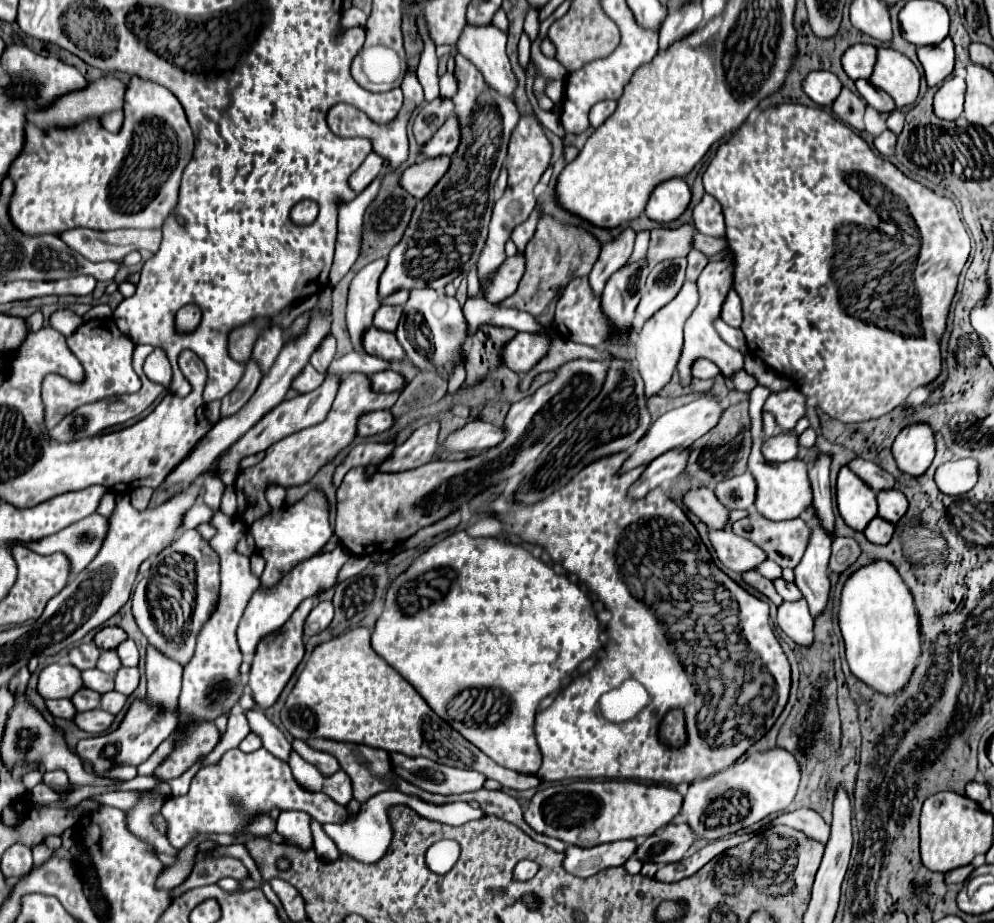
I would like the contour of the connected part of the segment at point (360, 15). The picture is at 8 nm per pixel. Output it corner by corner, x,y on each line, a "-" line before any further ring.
352,6
350,9
346,9
342,12
342,19
340,19
340,23
344,25
344,29
346,27
355,27
361,26
364,27
367,21
368,15
366,15
359,8

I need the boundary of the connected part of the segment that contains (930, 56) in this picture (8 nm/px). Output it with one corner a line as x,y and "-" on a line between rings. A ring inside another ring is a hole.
946,37
938,45
920,47
918,49
918,59
920,59
922,67
924,67
928,87
938,85
954,69
954,43
952,43
952,39

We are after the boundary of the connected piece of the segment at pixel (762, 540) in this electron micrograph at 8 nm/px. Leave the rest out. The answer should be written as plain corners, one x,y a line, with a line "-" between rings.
758,511
736,521
732,531
762,547
768,553
768,559
778,563
782,569
794,569
800,563
812,533
802,517
774,523
758,515

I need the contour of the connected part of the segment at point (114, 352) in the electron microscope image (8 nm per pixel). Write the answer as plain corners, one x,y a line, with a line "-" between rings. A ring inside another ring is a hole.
94,319
82,323
70,337
70,351
80,359
86,379
82,383
72,383
60,375
46,375
42,381
42,403
44,403
44,423
46,429
52,429
62,415
68,415
72,409
100,401
114,395
136,393
140,389
140,379
132,369
132,351
134,343
118,331
112,319
-
74,403
74,405
72,405

